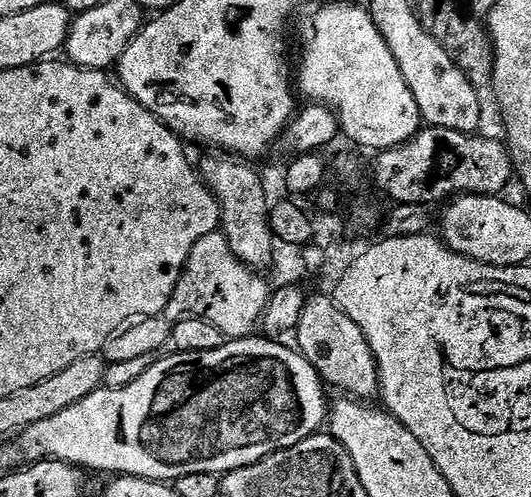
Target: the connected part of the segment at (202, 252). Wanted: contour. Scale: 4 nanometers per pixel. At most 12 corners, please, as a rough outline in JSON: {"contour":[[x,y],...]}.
{"contour":[[221,230],[196,241],[164,315],[253,336],[272,287]]}

